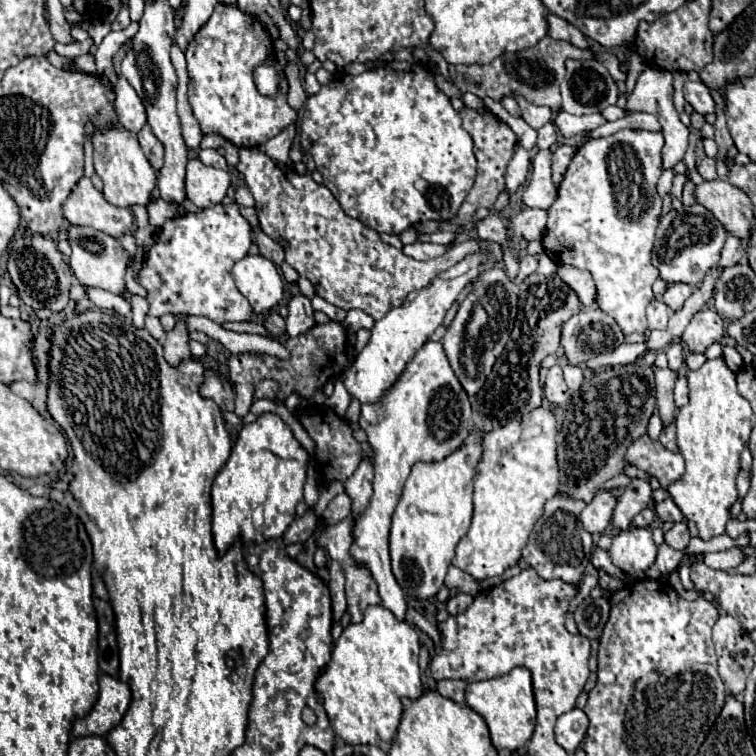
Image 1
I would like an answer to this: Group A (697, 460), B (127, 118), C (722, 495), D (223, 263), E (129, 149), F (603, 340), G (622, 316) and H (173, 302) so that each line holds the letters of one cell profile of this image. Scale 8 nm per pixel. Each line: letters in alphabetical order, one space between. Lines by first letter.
A C
B
D H
E
F
G

